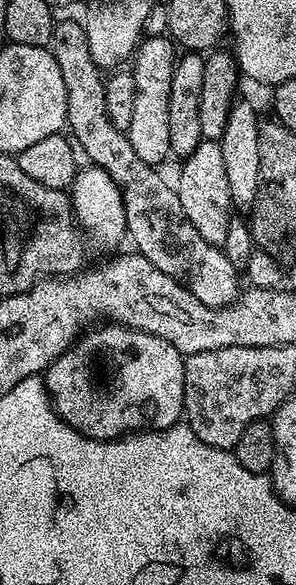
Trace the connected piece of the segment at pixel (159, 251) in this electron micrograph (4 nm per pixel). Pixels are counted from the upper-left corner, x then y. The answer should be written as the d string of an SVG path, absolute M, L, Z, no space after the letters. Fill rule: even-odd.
M57 20L50 46L54 59L62 71L62 80L66 83L67 132L78 146L79 152L89 158L91 164L97 165L117 187L126 207L127 240L132 240L131 248L140 253L158 271L170 275L190 295L202 299L215 309L231 306L241 296L242 284L238 271L230 263L223 248L206 243L198 235L194 223L186 219L182 211L182 199L178 199L175 188L153 166L138 159L134 147L130 147L127 132L118 127L108 114L106 107L105 74L94 63L90 56L90 43L86 43L86 31L83 24L77 21Z

